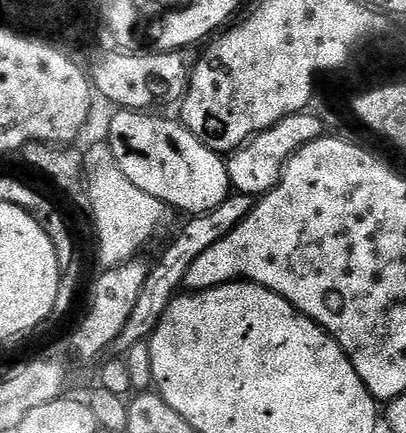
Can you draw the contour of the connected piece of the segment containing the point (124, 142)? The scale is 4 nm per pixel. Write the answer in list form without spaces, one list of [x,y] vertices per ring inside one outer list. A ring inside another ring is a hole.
[[[117,111],[106,142],[114,150],[122,174],[126,174],[138,190],[146,190],[146,194],[158,198],[169,209],[188,212],[184,214],[189,217],[222,206],[233,191],[225,157],[206,147],[183,123],[163,120],[156,115],[160,114]]]

